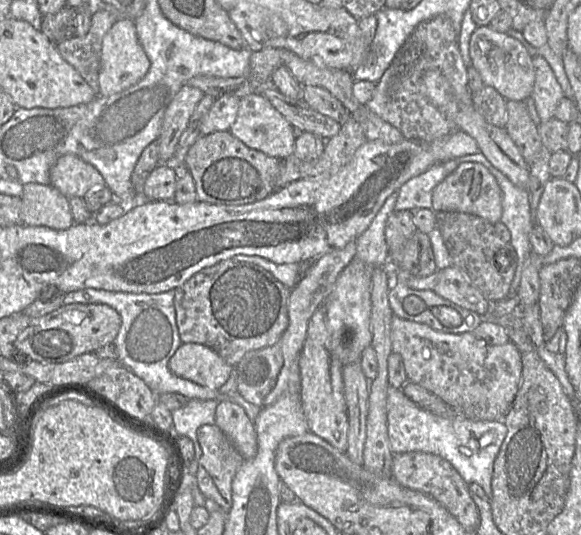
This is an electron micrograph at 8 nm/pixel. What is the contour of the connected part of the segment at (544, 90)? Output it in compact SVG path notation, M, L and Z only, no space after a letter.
M535 55L532 57L532 63L535 82L531 99L537 111L539 123L541 123L554 118L555 110L565 95L545 58Z

